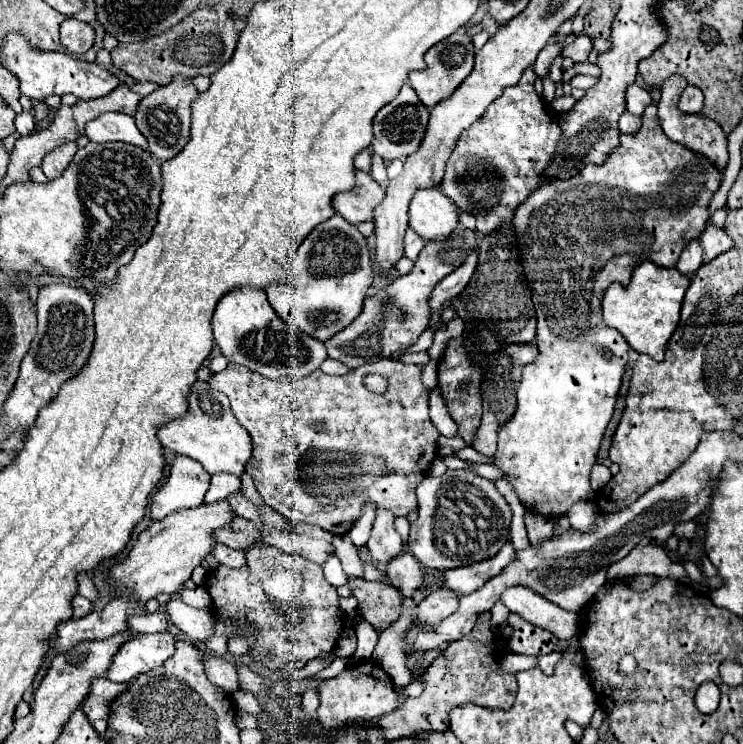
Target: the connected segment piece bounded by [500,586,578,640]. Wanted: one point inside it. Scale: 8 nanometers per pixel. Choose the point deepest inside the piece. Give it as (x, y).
(534, 608)

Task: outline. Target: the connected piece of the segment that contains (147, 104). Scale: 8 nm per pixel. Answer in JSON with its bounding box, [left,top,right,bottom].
[134,78,198,162]

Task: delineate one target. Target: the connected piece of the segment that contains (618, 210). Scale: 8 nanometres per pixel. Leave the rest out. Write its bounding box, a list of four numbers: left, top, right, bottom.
[492,110,722,518]

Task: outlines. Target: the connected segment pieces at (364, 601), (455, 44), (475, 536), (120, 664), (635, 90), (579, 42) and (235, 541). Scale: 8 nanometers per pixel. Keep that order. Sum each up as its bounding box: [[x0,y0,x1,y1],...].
[[348,578,400,630],[408,32,474,108],[408,470,512,572],[104,632,174,682],[626,84,652,116],[562,34,592,62],[214,516,258,550]]

